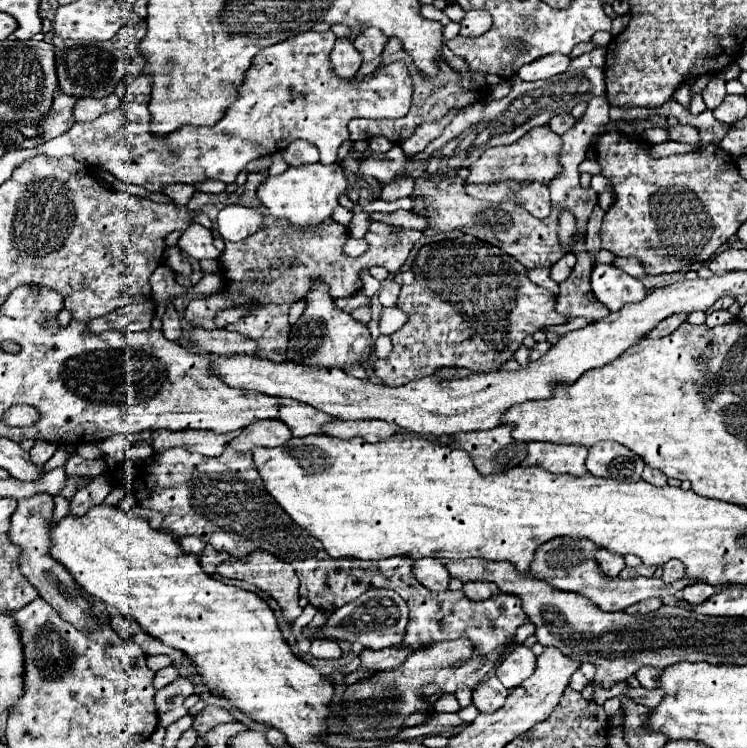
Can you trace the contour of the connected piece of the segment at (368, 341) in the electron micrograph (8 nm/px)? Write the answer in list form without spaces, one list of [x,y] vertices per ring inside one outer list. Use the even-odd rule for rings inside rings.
[[[316,283],[314,291],[306,295],[308,307],[298,319],[298,323],[290,329],[290,343],[288,343],[288,361],[302,363],[306,367],[352,367],[352,365],[366,365],[374,351],[374,341],[366,325],[352,319],[352,315],[344,313],[332,303],[328,287],[324,283]]]

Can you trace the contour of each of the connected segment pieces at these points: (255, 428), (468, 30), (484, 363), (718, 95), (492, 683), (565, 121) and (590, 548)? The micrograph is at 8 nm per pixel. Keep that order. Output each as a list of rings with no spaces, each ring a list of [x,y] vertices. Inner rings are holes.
[[[254,421],[240,431],[238,437],[230,441],[230,447],[236,451],[250,451],[252,447],[278,447],[286,445],[292,439],[292,433],[282,421]]]
[[[466,11],[466,17],[460,21],[460,35],[478,37],[488,31],[492,25],[492,17],[486,11]]]
[[[468,235],[464,237],[470,241],[462,241],[460,245],[448,245],[448,243],[436,247],[424,245],[418,251],[410,267],[416,279],[412,285],[402,285],[396,303],[396,307],[408,315],[408,321],[396,333],[390,335],[394,343],[390,357],[378,359],[374,363],[376,375],[386,385],[404,385],[412,379],[432,375],[438,367],[468,367],[472,371],[484,371],[484,373],[496,371],[502,363],[512,359],[516,347],[522,345],[526,335],[542,329],[544,325],[558,325],[568,321],[556,313],[554,309],[556,297],[550,291],[528,281],[526,271],[520,271],[520,275],[512,279],[516,283],[500,285],[500,279],[504,279],[504,275],[512,275],[512,259],[508,259],[508,253],[476,237]]]
[[[712,77],[710,83],[702,91],[702,99],[704,99],[704,103],[706,103],[708,109],[716,109],[722,103],[724,95],[726,95],[724,79],[720,79],[720,77]]]
[[[490,677],[488,681],[480,683],[476,689],[474,689],[474,695],[472,695],[472,701],[474,701],[474,707],[482,713],[490,713],[490,711],[496,711],[498,707],[504,705],[508,697],[508,689],[496,679],[496,677]]]
[[[564,113],[564,115],[556,115],[550,119],[550,129],[556,133],[556,135],[562,135],[566,133],[572,125],[574,125],[574,117],[570,113]]]
[[[550,539],[548,543],[542,543],[536,549],[536,555],[530,563],[530,573],[540,579],[546,581],[548,585],[560,589],[560,591],[572,591],[572,593],[580,593],[586,599],[590,599],[594,605],[598,605],[602,611],[624,611],[626,607],[650,599],[650,597],[666,597],[666,595],[674,595],[678,589],[684,589],[690,583],[696,583],[692,579],[682,579],[682,581],[674,582],[674,585],[666,585],[662,579],[654,579],[654,577],[636,577],[630,579],[612,579],[608,575],[604,575],[600,571],[598,561],[594,559],[594,553],[600,547],[596,543],[592,543],[590,539]]]

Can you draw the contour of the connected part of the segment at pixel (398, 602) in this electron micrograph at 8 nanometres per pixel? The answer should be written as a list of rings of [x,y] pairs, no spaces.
[[[370,589],[364,595],[360,595],[356,601],[342,605],[336,609],[324,623],[324,627],[312,629],[312,633],[328,635],[330,641],[342,643],[362,643],[370,649],[384,649],[400,643],[404,635],[404,627],[408,623],[408,605],[404,607],[404,599],[392,591],[392,589]]]

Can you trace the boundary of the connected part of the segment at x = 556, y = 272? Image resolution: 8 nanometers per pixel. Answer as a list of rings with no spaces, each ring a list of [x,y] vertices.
[[[566,253],[558,263],[552,265],[552,269],[550,269],[550,277],[552,277],[556,283],[562,283],[562,281],[570,275],[574,263],[576,263],[576,255],[574,255],[574,253]]]

